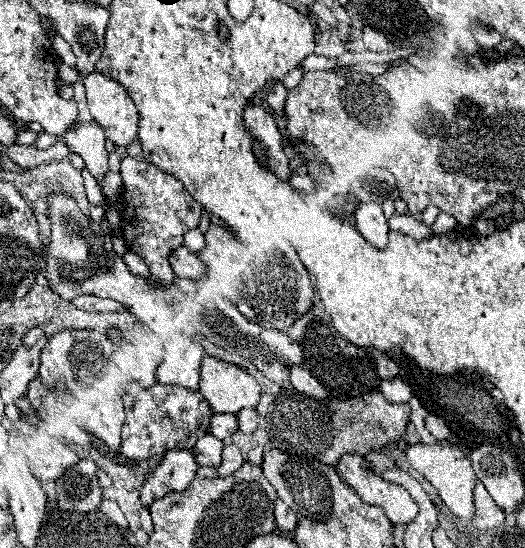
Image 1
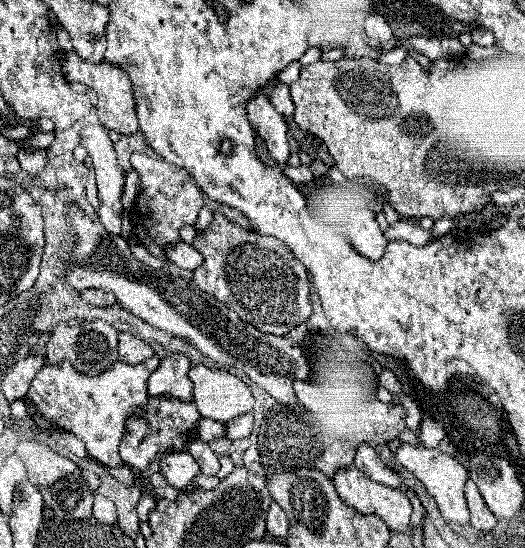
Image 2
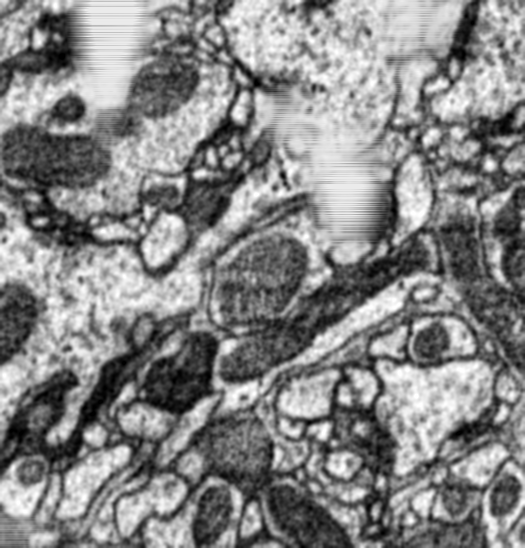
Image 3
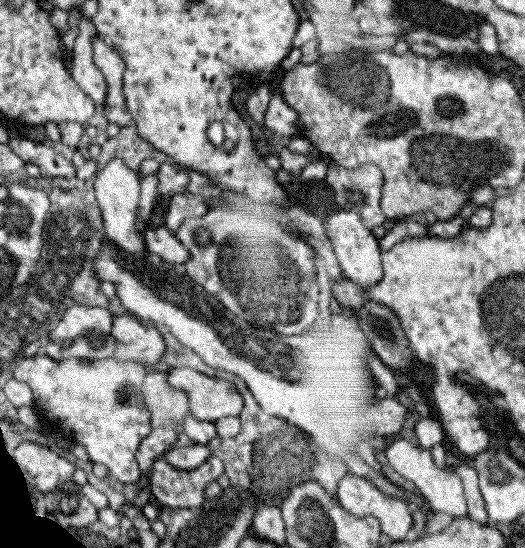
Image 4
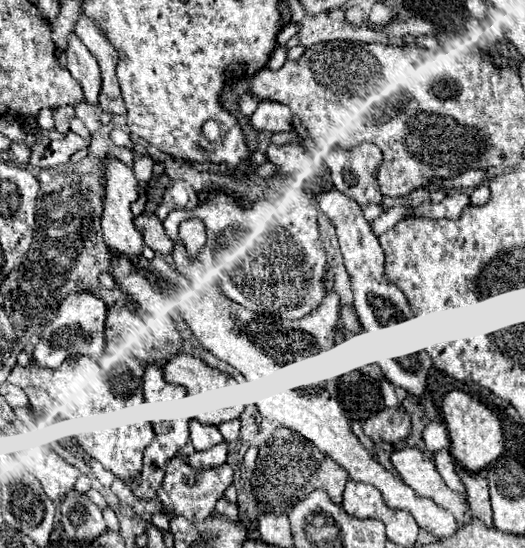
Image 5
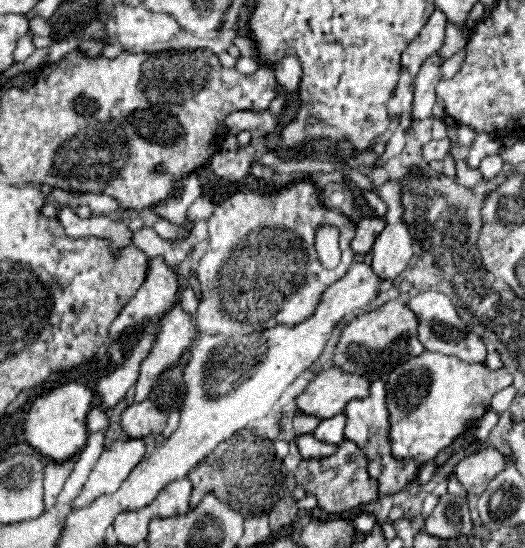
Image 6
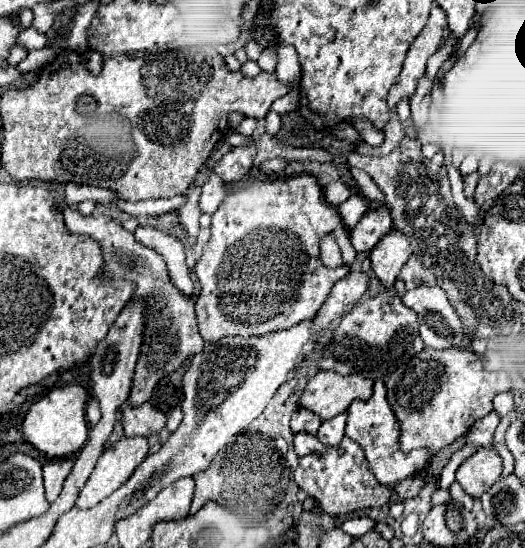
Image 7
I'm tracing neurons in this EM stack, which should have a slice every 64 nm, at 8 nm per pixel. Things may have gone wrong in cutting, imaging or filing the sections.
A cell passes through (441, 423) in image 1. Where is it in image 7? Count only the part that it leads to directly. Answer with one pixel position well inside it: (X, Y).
(92, 412)

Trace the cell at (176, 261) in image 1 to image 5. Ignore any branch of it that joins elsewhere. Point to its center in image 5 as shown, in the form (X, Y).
(152, 229)

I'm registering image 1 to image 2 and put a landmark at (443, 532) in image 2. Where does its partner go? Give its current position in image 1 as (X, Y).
(448, 527)

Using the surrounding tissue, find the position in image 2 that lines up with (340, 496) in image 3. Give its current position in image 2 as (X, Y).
(184, 496)

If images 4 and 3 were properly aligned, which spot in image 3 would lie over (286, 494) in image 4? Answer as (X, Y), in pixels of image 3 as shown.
(238, 494)

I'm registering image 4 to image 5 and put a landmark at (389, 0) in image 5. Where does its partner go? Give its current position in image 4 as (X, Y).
(397, 9)

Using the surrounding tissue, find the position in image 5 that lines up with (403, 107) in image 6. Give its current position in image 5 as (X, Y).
(113, 100)

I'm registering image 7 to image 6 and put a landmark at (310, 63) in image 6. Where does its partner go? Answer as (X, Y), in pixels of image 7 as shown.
(310, 63)

